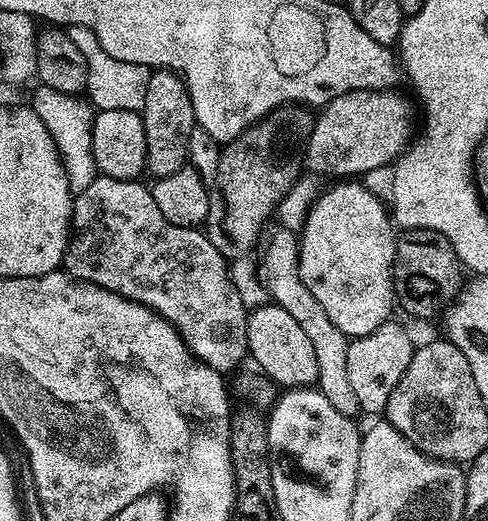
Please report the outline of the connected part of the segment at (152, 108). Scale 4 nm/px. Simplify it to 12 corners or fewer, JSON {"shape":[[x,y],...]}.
{"shape":[[151,74],[142,110],[153,178],[188,165],[198,126],[181,74]]}

